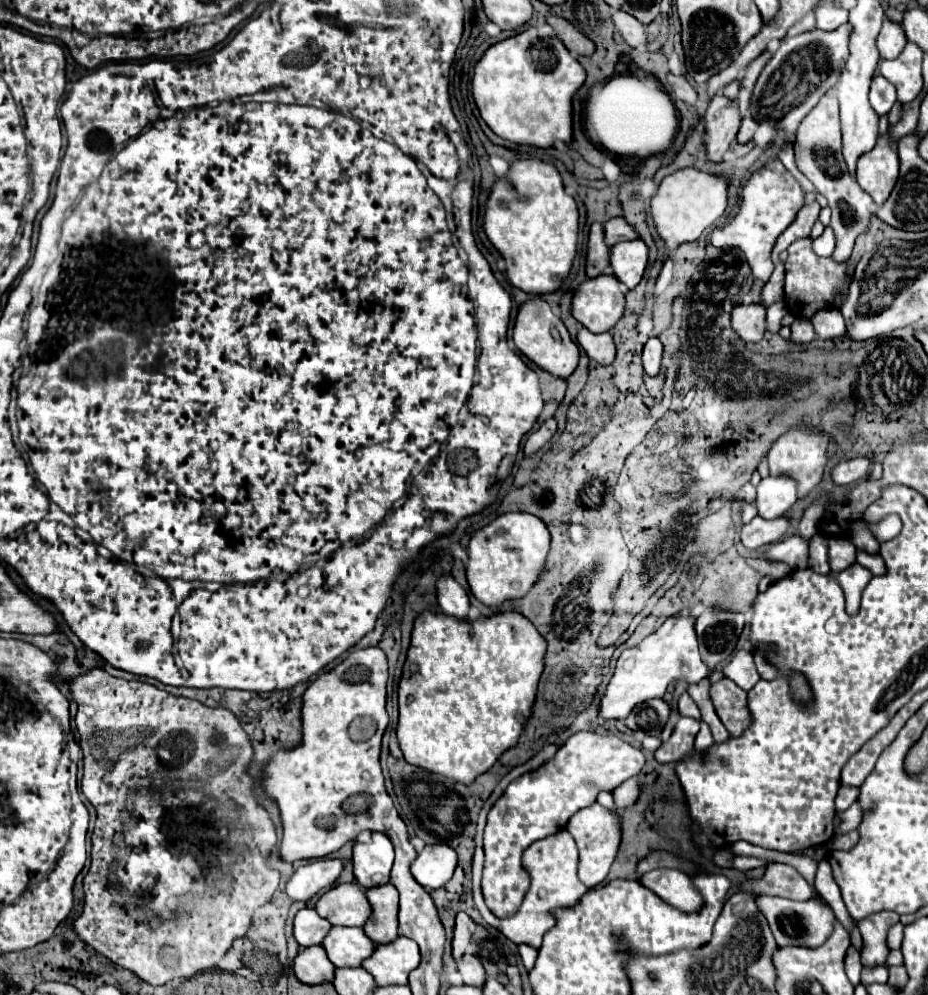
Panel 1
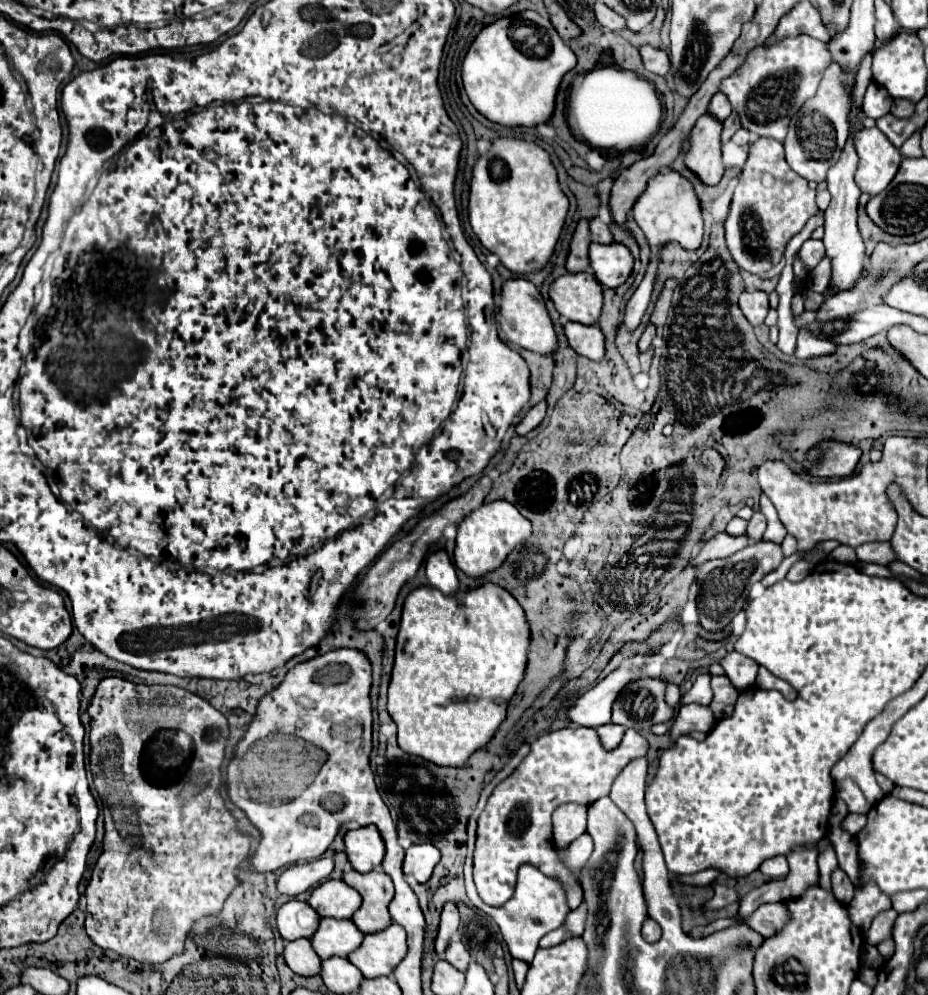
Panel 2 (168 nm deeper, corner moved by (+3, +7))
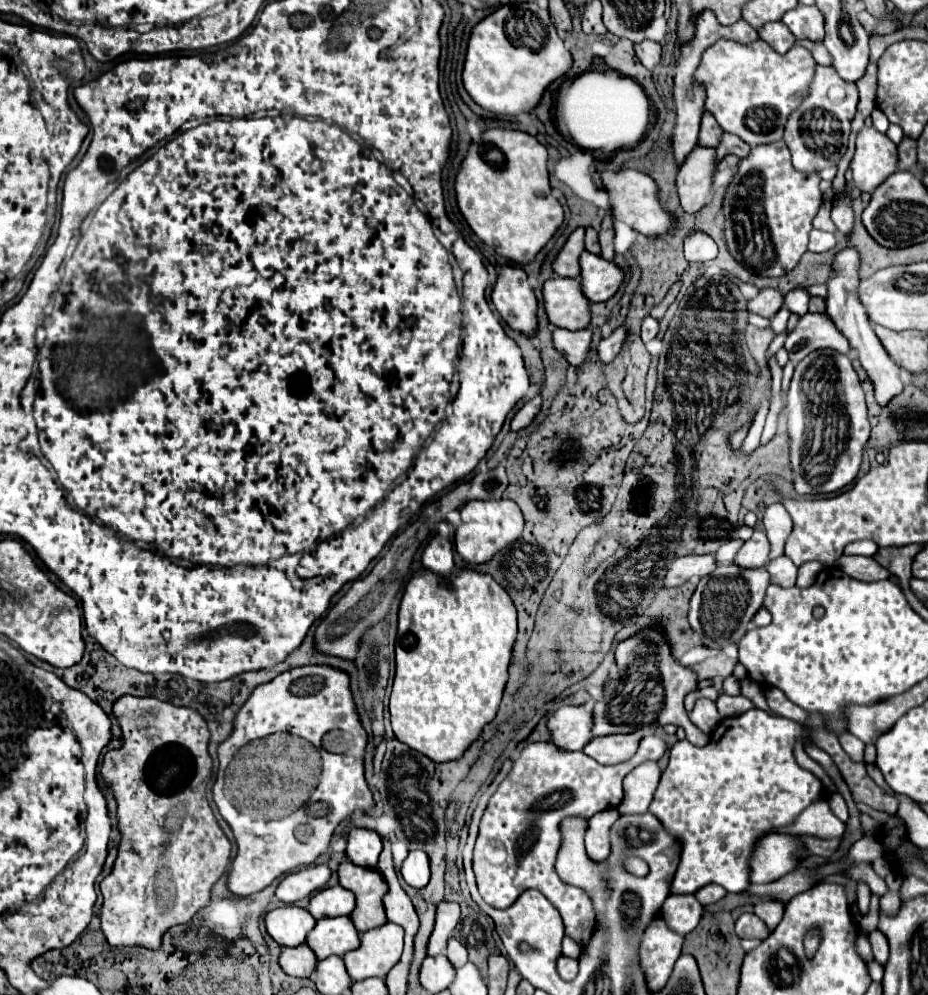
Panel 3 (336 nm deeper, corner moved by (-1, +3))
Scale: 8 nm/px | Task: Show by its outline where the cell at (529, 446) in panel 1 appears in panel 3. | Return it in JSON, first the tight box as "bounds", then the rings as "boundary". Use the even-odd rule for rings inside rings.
{"bounds":[512,396,542,432],"boundary":[[[536,396],[534,400],[530,400],[530,402],[526,402],[518,412],[516,412],[516,416],[512,418],[512,430],[514,432],[520,432],[520,430],[524,430],[526,426],[530,426],[532,424],[532,420],[536,418],[536,414],[540,412],[540,406],[542,406],[542,398],[540,396]]]}

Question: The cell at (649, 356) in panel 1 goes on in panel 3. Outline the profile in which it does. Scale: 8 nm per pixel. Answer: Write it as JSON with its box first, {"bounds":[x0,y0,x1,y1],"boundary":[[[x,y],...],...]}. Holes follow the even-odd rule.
{"bounds":[642,316,658,342],"boundary":[[[646,316],[644,322],[642,322],[642,342],[652,340],[656,334],[658,334],[658,322],[654,318]]]}

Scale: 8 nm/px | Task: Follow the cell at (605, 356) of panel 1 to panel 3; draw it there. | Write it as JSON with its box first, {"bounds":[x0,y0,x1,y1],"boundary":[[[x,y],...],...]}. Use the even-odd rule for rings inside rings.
{"bounds":[554,328,592,366],"boundary":[[[554,328],[554,346],[560,350],[572,366],[580,366],[586,362],[588,352],[590,352],[590,342],[592,342],[592,330],[564,330],[564,328]]]}

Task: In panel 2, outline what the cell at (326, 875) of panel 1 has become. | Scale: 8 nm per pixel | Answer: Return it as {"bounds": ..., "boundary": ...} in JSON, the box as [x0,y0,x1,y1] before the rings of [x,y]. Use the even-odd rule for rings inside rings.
{"bounds":[278,858,334,896],"boundary":[[[320,858],[314,862],[302,862],[286,868],[278,878],[278,892],[286,896],[298,896],[308,888],[324,882],[334,868],[332,858]]]}

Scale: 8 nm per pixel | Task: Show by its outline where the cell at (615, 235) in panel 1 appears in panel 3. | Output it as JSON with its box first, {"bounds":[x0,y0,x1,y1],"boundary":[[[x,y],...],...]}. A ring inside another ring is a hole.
{"bounds":[586,228,600,254],"boundary":[[[586,228],[586,250],[592,254],[600,254],[600,244],[598,244],[598,232],[594,228]]]}

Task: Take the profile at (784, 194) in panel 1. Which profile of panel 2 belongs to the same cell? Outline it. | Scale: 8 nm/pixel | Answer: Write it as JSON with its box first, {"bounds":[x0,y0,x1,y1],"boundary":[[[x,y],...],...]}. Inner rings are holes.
{"bounds":[726,138,818,274],"boundary":[[[758,138],[738,178],[726,218],[726,244],[736,264],[752,274],[762,274],[782,260],[786,244],[810,216],[818,212],[816,192],[784,160],[784,146],[772,138]]]}

